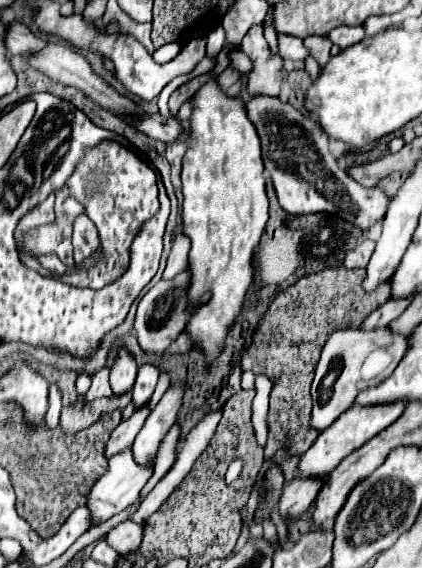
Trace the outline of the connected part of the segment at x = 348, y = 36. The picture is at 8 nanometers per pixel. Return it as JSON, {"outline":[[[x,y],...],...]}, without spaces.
{"outline":[[[339,26],[335,30],[329,32],[329,40],[333,44],[337,44],[341,50],[345,50],[347,46],[353,46],[357,42],[361,42],[365,38],[365,30],[363,26]]]}

